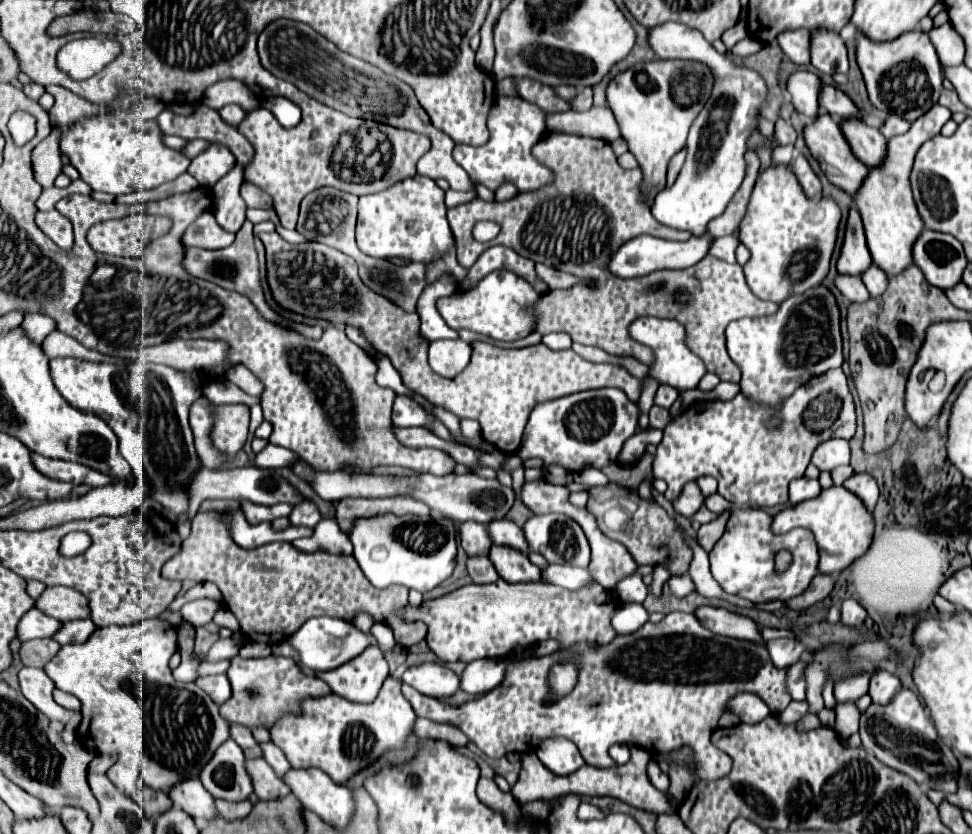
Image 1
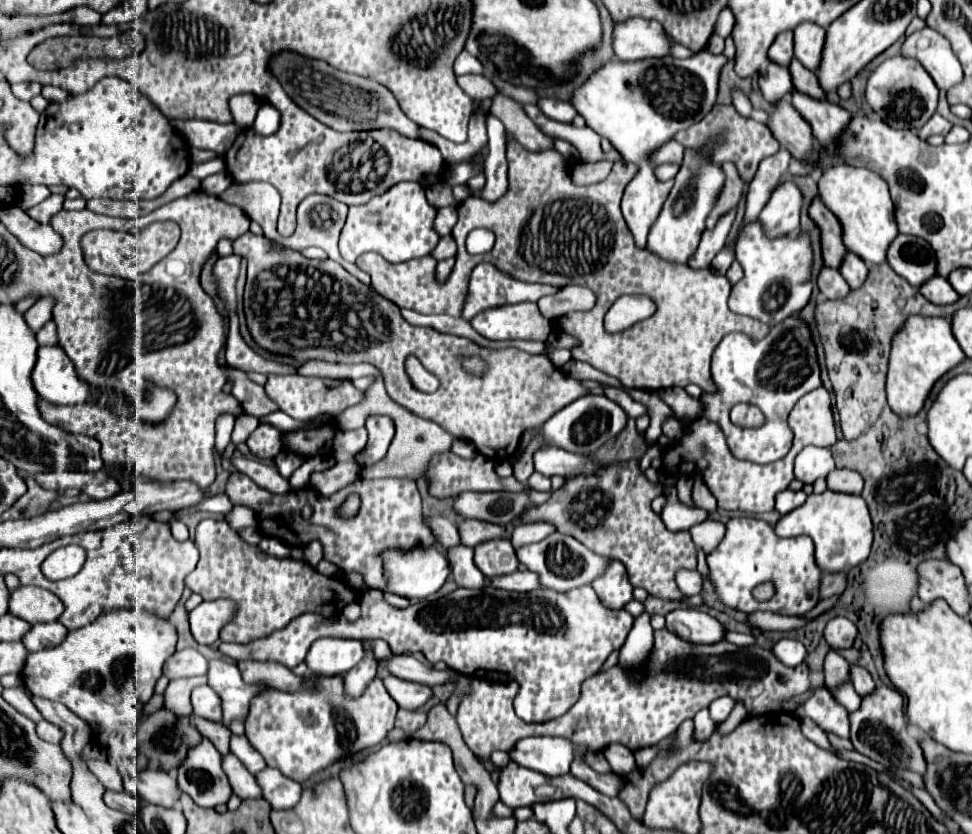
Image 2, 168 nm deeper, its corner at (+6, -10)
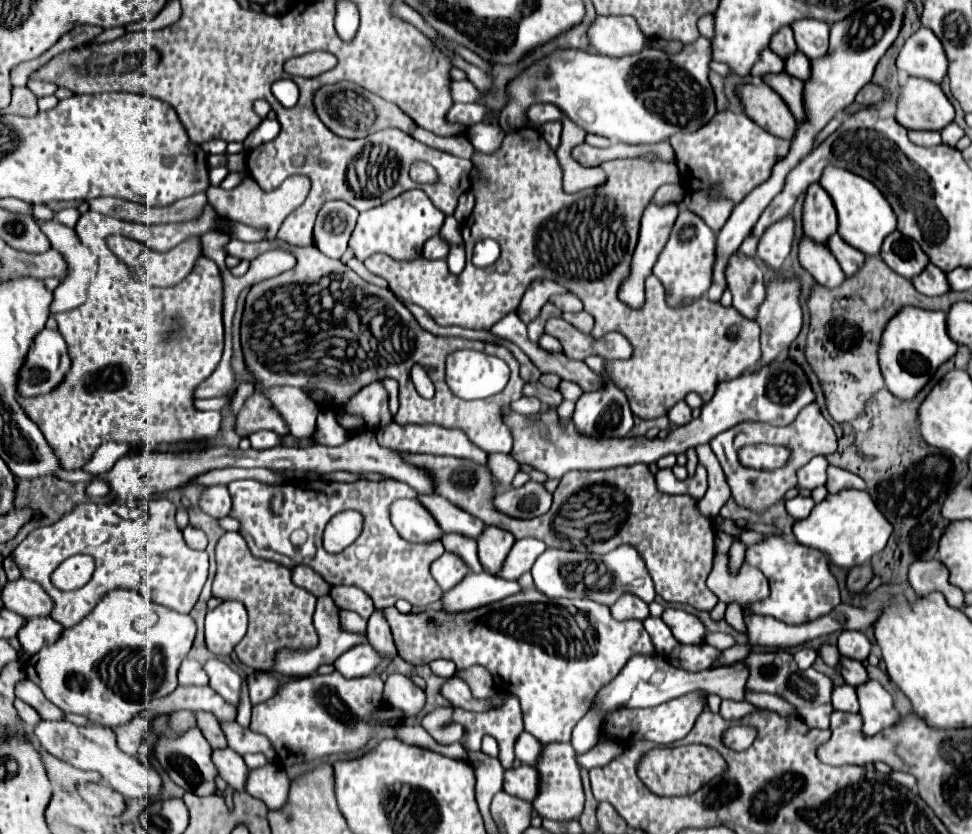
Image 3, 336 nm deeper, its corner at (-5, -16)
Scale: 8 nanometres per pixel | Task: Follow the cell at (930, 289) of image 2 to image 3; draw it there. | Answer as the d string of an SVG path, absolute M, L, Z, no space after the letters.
M928 264L928 268L920 276L916 276L912 280L912 284L924 296L942 296L942 294L950 292L946 274L940 268L936 268L934 264Z

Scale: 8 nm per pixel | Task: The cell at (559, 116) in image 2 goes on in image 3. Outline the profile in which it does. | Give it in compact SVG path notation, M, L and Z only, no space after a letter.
M532 104L526 114L528 114L528 120L532 124L536 124L536 126L542 126L542 124L552 122L552 120L560 122L564 118L562 110L558 106L554 106L554 104Z

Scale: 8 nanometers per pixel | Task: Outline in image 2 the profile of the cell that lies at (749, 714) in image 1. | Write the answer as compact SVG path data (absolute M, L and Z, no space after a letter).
M727 696L713 700L711 706L709 706L713 722L723 722L729 716L729 712L733 710L733 706L735 706L735 700L733 698L727 698Z

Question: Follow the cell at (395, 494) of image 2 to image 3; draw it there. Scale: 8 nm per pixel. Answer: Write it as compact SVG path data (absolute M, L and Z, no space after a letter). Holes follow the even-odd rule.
M320 478L320 480L290 480L290 482L286 482L278 488L270 488L270 486L266 486L262 482L256 482L256 480L236 480L236 482L228 484L228 490L230 490L230 496L232 496L230 516L240 520L240 524L242 524L240 534L250 544L250 550L252 550L254 556L280 562L286 568L306 564L312 570L316 570L332 586L336 586L336 584L358 586L374 600L376 608L394 606L394 602L398 598L408 600L412 606L428 606L428 604L442 598L440 586L430 576L430 564L444 554L442 542L412 544L412 542L404 540L402 536L398 536L398 532L392 528L392 522L390 522L390 504L394 500L398 500L398 498L418 498L418 494L406 482L398 482L394 478L384 478L384 480L378 480L378 482L356 480L356 482L350 482L350 484L344 484L344 482L328 482L328 480ZM350 508L360 510L364 514L362 534L358 536L358 540L354 544L350 544L342 552L338 552L338 554L326 552L324 544L322 544L322 534L324 534L324 528L326 528L328 520L334 514L338 514L342 510L350 510ZM296 532L304 534L302 540L298 540L298 542L292 540L292 534L296 534Z

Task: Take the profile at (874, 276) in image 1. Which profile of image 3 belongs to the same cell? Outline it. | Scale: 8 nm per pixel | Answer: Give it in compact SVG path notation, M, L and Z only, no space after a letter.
M838 234L830 238L828 248L836 256L836 260L840 262L840 266L842 266L846 276L854 276L858 272L858 268L862 268L864 260L866 260L866 256L860 250L852 248L850 244L846 244Z

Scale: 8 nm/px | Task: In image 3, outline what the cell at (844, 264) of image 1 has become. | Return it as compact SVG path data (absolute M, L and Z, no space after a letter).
M812 184L806 192L802 222L804 222L806 236L822 246L828 246L830 236L838 232L836 208L820 184Z

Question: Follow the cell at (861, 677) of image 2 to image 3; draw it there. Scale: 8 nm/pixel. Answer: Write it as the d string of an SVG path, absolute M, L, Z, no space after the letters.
M842 658L842 662L840 662L840 672L842 672L844 680L846 680L850 686L854 686L854 688L858 688L858 684L862 684L862 682L868 682L868 672L866 672L864 664L858 662L858 660Z

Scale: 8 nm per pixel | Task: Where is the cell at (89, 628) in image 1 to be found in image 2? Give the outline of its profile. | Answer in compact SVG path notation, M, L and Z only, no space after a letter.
M39 622L39 624L33 624L31 630L23 636L23 646L29 652L51 648L51 646L57 646L65 638L65 634L67 634L67 628L61 622Z

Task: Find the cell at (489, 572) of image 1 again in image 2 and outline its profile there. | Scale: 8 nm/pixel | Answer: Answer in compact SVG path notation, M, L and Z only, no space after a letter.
M463 544L447 548L447 560L451 562L453 578L457 586L465 586L465 588L485 586L485 576L479 572L479 568L473 562L473 548L463 546Z

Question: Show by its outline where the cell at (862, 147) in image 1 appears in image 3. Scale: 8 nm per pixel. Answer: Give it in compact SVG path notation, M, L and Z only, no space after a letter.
M778 74L778 76L766 76L764 80L766 84L770 84L786 102L786 106L790 108L790 112L794 114L794 118L798 122L806 120L806 106L804 106L804 82L790 76L790 74Z

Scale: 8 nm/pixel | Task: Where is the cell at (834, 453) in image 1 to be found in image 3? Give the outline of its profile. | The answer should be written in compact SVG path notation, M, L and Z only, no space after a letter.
M816 456L812 458L804 468L798 472L798 486L806 490L814 490L818 486L826 484L826 468L828 468L826 456Z

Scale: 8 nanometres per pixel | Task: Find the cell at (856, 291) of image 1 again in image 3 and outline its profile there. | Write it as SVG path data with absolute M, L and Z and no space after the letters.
M804 238L800 242L798 256L800 264L814 276L820 286L838 288L842 280L846 280L846 274L842 268L838 268L838 260L832 256L832 252L820 244L814 244L810 238Z

